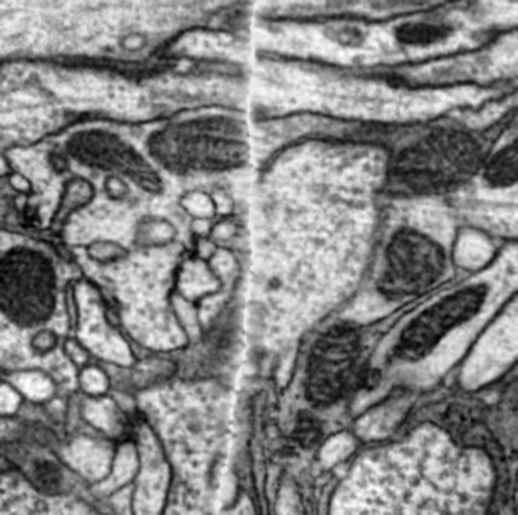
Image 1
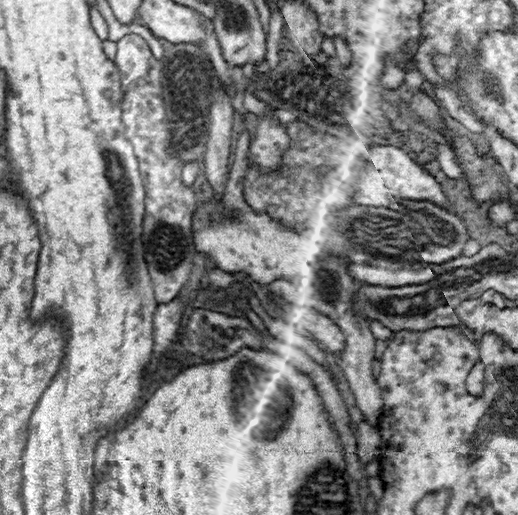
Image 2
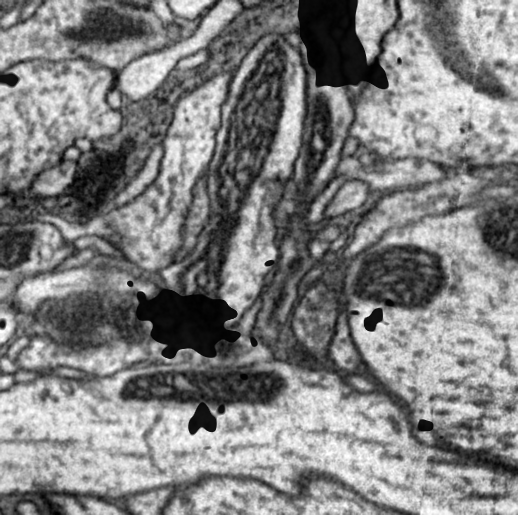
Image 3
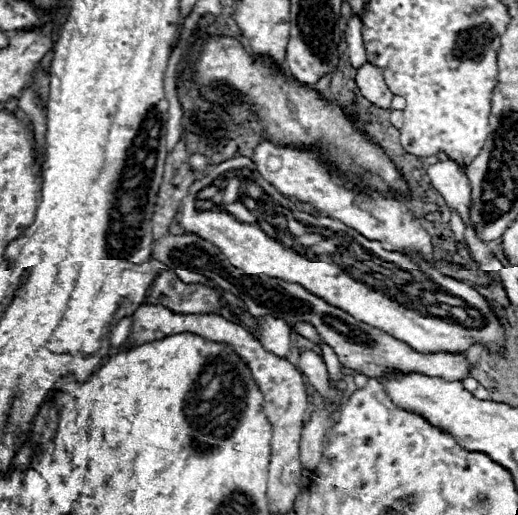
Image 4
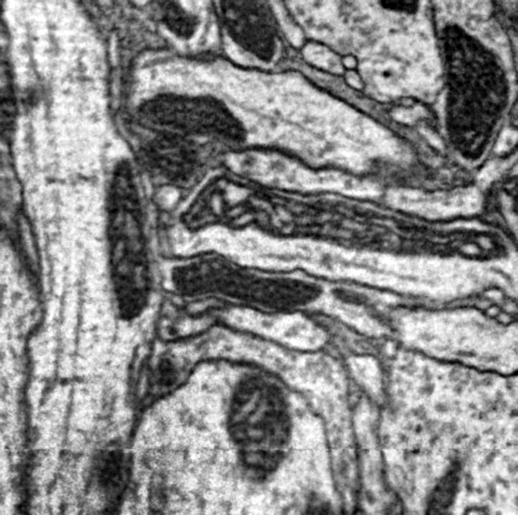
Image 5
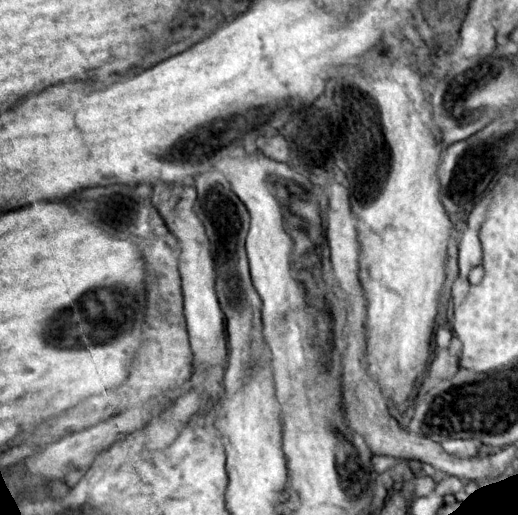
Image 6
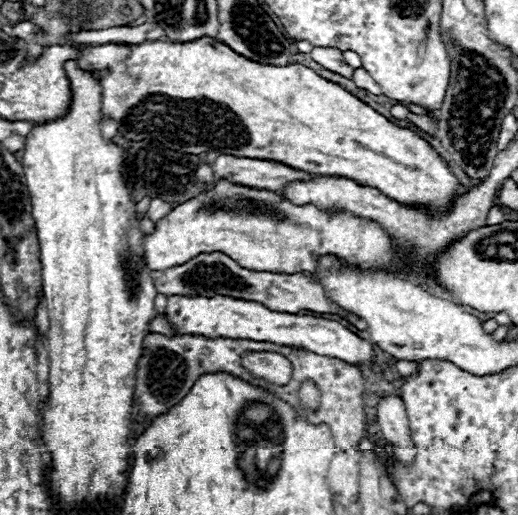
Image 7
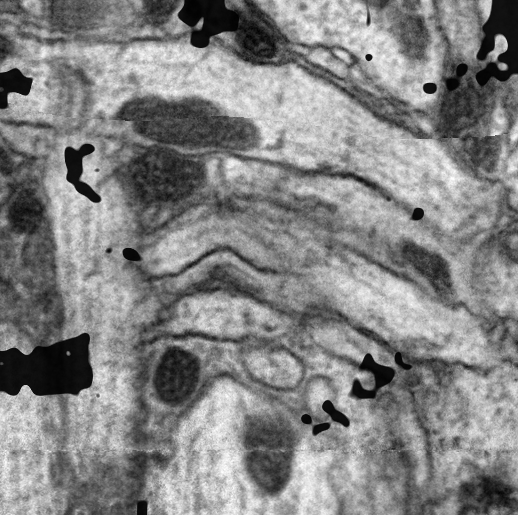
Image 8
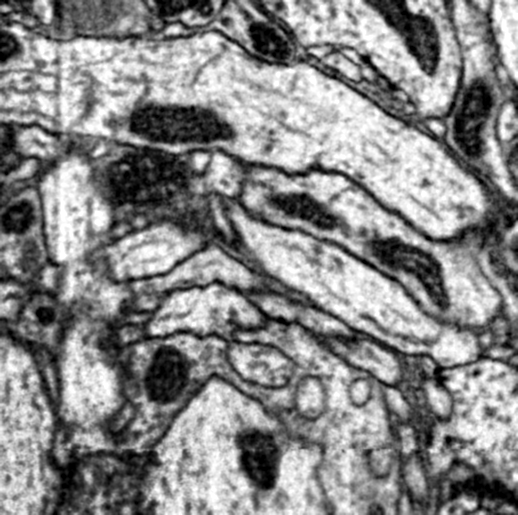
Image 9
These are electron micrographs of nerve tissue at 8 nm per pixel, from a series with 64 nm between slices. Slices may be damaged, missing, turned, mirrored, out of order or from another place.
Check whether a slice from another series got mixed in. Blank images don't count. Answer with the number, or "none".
1

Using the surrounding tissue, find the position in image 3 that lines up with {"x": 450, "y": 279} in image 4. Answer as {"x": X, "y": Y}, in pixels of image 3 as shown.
{"x": 240, "y": 75}

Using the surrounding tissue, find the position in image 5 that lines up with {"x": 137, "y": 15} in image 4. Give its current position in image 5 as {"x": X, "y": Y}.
{"x": 70, "y": 67}

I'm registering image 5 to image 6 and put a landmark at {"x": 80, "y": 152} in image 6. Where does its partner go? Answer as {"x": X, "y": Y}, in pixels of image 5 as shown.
{"x": 98, "y": 389}

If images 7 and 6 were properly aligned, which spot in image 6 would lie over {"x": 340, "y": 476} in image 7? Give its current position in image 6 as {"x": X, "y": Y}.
{"x": 82, "y": 409}

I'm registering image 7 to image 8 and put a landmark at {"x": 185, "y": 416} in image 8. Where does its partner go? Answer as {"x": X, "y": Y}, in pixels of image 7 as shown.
{"x": 175, "y": 415}

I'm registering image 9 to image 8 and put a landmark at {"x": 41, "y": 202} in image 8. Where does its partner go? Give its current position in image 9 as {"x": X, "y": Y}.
{"x": 31, "y": 201}

